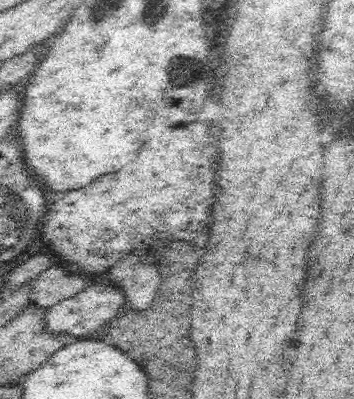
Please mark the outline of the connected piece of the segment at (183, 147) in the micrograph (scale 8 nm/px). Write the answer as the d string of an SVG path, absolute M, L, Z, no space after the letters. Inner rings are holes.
M194 121L166 129L162 137L154 139L156 141L150 141L150 145L146 145L146 149L142 149L142 153L130 161L130 169L96 177L90 185L64 191L62 199L54 201L50 213L46 213L42 221L39 233L40 241L48 242L60 260L77 266L91 276L95 272L108 271L110 266L128 253L138 254L144 261L156 262L161 255L161 247L166 247L168 241L192 241L200 231L206 231L206 225L210 223L210 205L214 203L214 177L218 177L210 125Z

